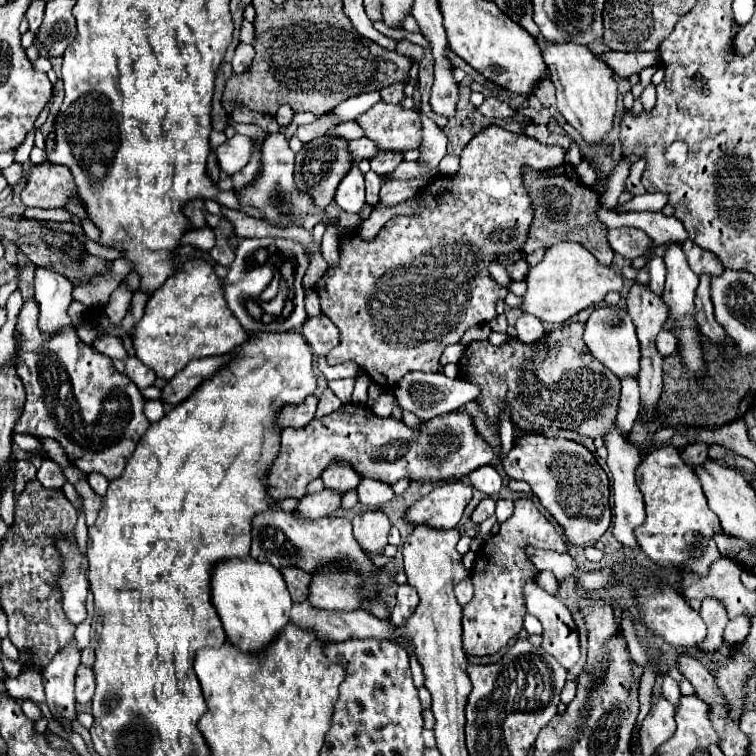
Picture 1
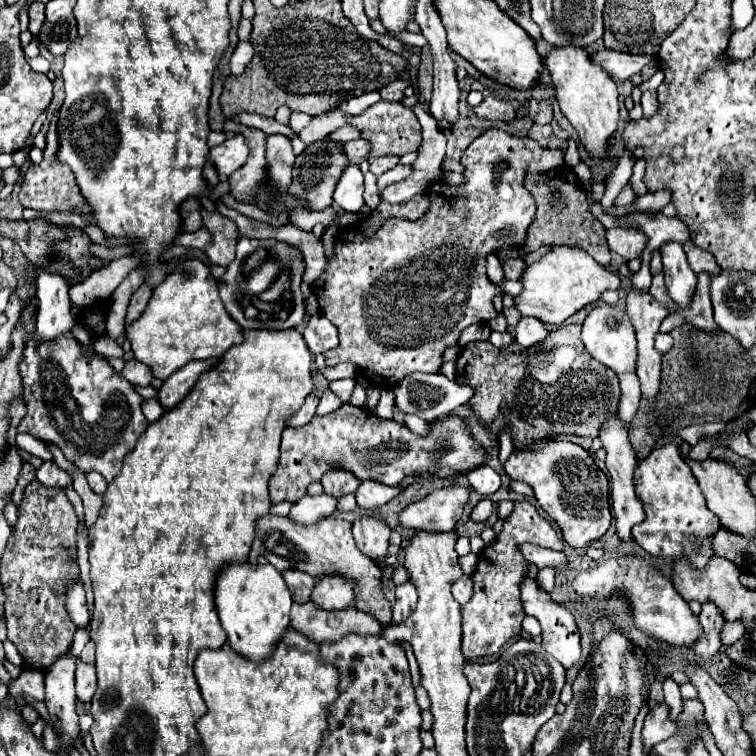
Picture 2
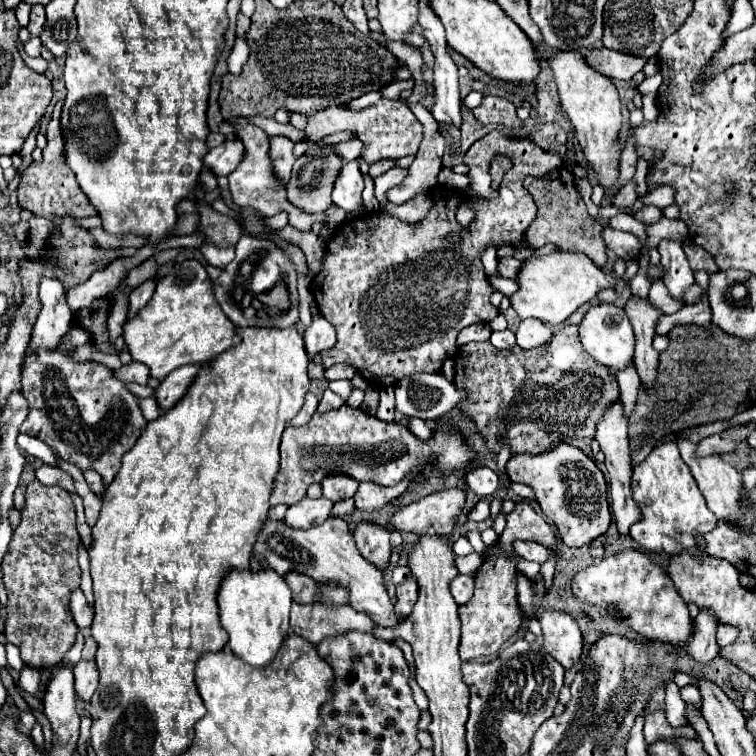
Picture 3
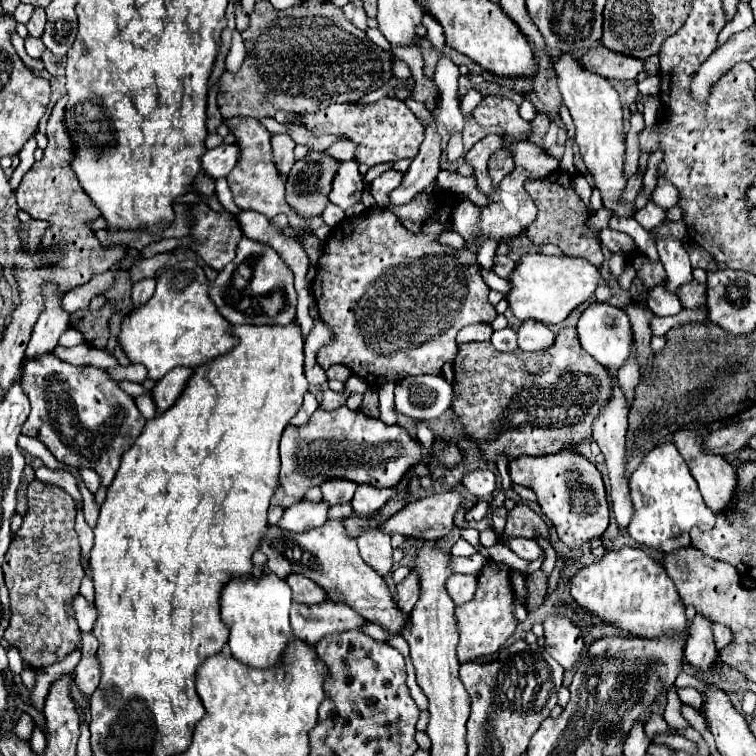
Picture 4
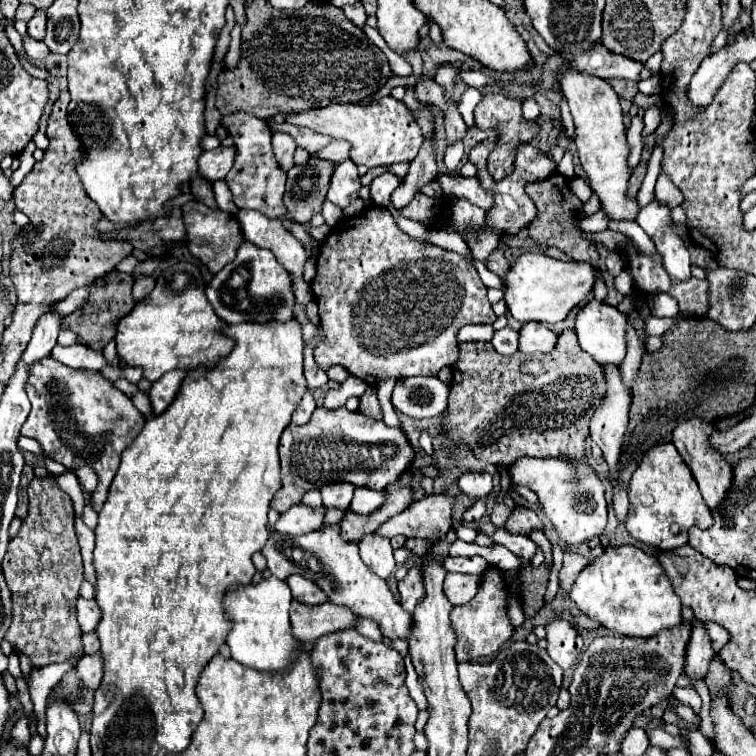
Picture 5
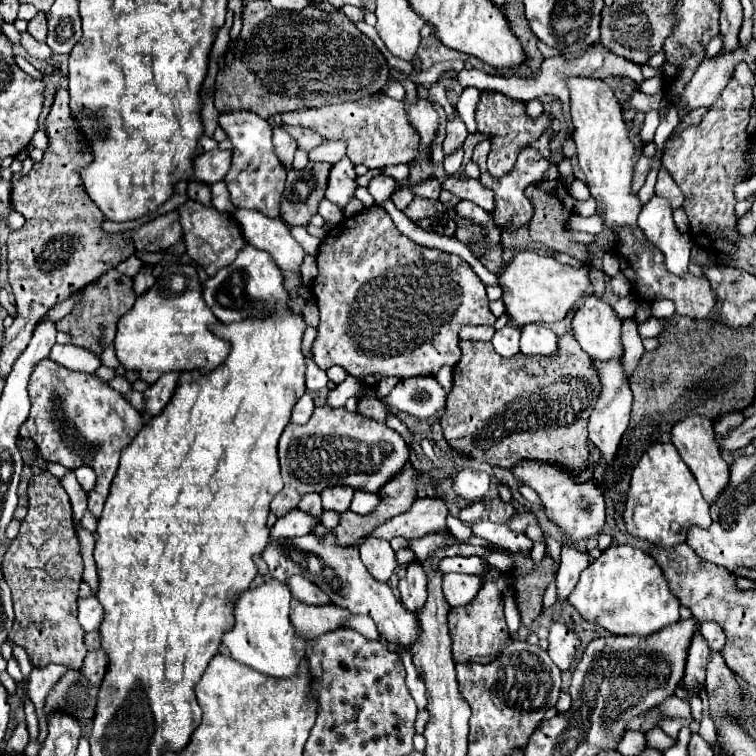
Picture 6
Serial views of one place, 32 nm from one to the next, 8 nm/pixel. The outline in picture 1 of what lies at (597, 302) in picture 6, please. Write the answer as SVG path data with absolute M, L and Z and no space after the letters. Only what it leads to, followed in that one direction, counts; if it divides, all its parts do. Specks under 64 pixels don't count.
M598 306L590 314L590 318L584 324L584 342L590 350L590 354L602 362L606 368L610 368L618 378L622 376L636 376L638 364L640 364L640 346L636 338L636 328L628 316L626 310L618 306Z

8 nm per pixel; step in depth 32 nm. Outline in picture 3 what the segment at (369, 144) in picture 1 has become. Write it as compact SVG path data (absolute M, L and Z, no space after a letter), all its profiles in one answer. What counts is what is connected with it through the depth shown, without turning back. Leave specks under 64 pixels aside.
M346 140L334 144L334 154L344 160L358 160L358 152L362 152L362 144L358 144L358 140Z

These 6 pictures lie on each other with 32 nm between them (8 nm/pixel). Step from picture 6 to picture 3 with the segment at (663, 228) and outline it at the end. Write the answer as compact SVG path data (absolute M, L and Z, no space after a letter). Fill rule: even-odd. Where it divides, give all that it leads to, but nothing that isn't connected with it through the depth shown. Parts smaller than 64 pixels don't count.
M646 206L640 212L636 212L634 218L640 220L644 226L650 226L650 224L654 224L654 222L658 222L662 218L662 210L656 208L656 206ZM662 240L658 244L658 252L664 266L664 284L668 292L682 302L682 292L688 288L688 284L694 284L694 272L688 264L682 242Z

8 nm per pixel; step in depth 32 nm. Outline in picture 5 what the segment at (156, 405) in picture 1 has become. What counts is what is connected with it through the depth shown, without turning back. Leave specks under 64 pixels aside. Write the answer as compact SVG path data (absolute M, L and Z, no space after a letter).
M136 392L136 394L132 394L130 400L132 400L132 404L134 404L144 416L152 416L152 412L150 412L150 404L148 404L148 396L146 396L144 392Z

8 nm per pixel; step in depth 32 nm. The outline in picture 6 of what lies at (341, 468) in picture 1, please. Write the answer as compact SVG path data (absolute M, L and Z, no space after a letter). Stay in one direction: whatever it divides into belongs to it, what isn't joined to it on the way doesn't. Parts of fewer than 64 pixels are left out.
M326 488L326 492L322 492L322 504L324 510L332 510L332 512L346 512L350 508L352 502L352 488Z

